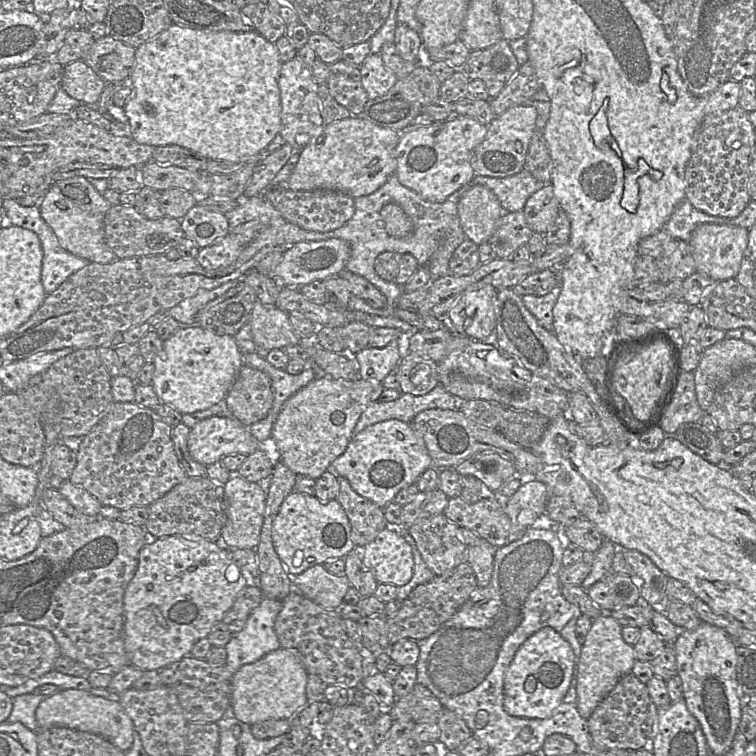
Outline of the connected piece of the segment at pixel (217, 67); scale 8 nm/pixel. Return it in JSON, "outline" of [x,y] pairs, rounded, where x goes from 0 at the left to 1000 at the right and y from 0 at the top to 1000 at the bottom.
{"outline":[[[228,30],[220,40],[183,61],[179,66],[177,86],[169,106],[169,110],[176,116],[176,124],[163,142],[171,159],[173,181],[184,190],[200,192],[202,194],[235,192],[272,210],[303,216],[328,214],[328,217],[340,217],[344,209],[351,204],[352,194],[370,175],[372,131],[369,99],[372,86],[373,82],[369,77],[368,65],[364,57],[353,54],[337,40],[327,42],[279,42],[241,36]]]}

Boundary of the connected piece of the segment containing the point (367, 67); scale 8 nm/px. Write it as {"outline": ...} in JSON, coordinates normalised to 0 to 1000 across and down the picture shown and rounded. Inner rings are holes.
{"outline":[[[489,70],[476,86],[478,108],[488,132],[511,124],[526,106],[512,90],[503,70]]]}

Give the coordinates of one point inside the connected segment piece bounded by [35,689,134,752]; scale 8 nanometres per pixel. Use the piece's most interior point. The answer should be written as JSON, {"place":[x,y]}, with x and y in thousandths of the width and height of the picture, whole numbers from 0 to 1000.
{"place":[101,938]}

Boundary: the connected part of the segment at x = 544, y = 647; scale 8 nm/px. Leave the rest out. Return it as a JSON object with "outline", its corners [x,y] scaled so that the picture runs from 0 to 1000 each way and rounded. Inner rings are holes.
{"outline":[[[728,828],[716,831],[697,844],[683,861],[667,896],[665,937],[673,946],[696,950],[724,950],[742,930],[757,897],[759,862],[754,852]],[[698,894],[709,898],[709,910],[704,915],[693,911],[693,902]]]}

